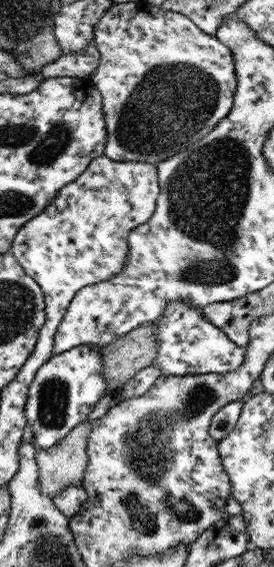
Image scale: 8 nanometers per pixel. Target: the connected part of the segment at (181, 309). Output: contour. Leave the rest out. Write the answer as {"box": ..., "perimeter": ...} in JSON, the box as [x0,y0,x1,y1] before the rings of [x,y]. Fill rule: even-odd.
{"box":[152,301,246,376],"perimeter":[[[169,301],[154,325],[156,357],[152,365],[161,371],[161,376],[223,375],[236,370],[245,361],[246,349],[230,341],[221,328],[204,317],[203,308],[193,304]]]}

